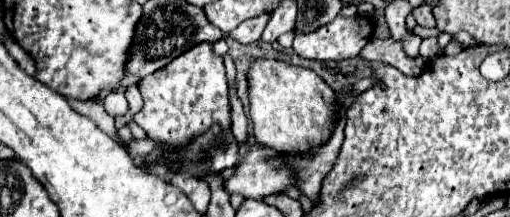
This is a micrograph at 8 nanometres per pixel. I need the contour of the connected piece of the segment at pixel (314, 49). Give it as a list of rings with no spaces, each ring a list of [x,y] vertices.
[[[336,16],[330,24],[310,34],[296,32],[292,48],[298,56],[310,60],[346,60],[360,54],[372,32],[374,24],[368,16]]]

